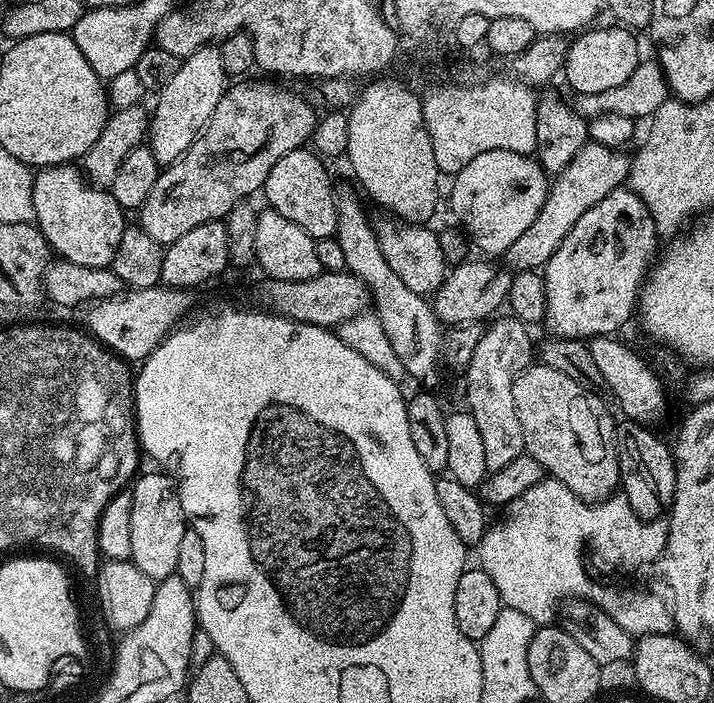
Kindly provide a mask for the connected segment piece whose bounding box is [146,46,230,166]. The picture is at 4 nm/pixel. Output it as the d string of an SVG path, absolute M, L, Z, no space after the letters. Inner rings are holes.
M219 47L196 48L194 54L181 59L178 74L174 74L174 78L170 78L170 82L166 82L166 86L155 97L156 109L151 109L150 112L146 144L147 147L151 148L157 165L173 164L186 150L190 150L192 143L197 136L201 135L203 128L210 122L210 118L214 114L214 106L218 106L218 102L229 84L230 77L222 66Z

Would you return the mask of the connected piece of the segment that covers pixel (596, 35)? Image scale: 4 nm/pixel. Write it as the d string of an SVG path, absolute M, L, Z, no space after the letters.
M611 26L612 28L596 28L589 27L587 30L581 31L575 37L576 40L567 45L567 56L564 59L562 76L568 79L568 84L573 88L576 94L598 94L606 90L614 90L614 86L622 86L622 82L626 82L626 78L630 78L630 74L634 74L634 70L640 65L642 53L636 45L636 40L631 31L623 26Z

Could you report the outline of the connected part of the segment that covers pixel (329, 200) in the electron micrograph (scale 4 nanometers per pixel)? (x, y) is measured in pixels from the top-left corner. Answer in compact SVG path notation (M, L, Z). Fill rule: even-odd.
M307 147L295 148L270 166L262 189L262 196L268 199L267 207L282 214L282 218L289 222L294 222L294 226L306 230L306 234L310 234L310 238L317 242L333 239L338 226L338 192L335 187L332 189L327 167L329 165L315 151Z

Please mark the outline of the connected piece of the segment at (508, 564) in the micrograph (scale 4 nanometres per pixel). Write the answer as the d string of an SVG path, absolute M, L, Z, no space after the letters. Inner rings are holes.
M551 478L538 481L530 490L514 498L506 512L508 521L493 523L478 546L479 567L490 574L494 586L498 586L503 607L519 610L538 626L548 626L565 602L573 598L596 599L600 600L599 607L607 615L624 629L634 630L637 637L650 632L668 632L673 627L672 613L657 593L655 596L640 588L603 584L598 577L588 573L588 564L584 561L584 547L589 544L597 558L608 564L612 572L626 571L632 560L655 562L668 537L668 525L663 519L638 518L622 494L613 494L599 502L583 500L562 486L562 482Z

